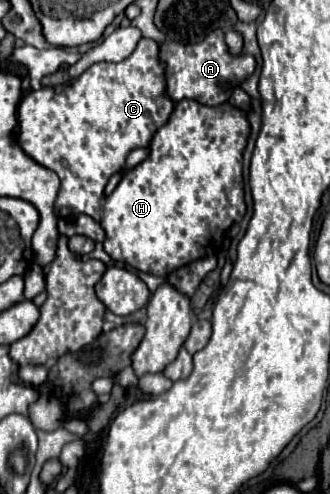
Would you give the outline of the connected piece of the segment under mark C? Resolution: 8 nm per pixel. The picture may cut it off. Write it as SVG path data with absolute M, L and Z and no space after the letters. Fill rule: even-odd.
M140 39L138 47L130 57L120 63L94 63L88 67L76 81L56 93L52 87L28 93L18 109L20 133L18 141L26 155L30 155L40 165L56 171L62 187L56 199L58 217L90 215L94 221L100 221L102 193L108 179L124 167L128 153L136 147L148 147L154 133L166 123L166 117L174 111L174 103L164 93L164 65L158 59L158 43L154 39Z

